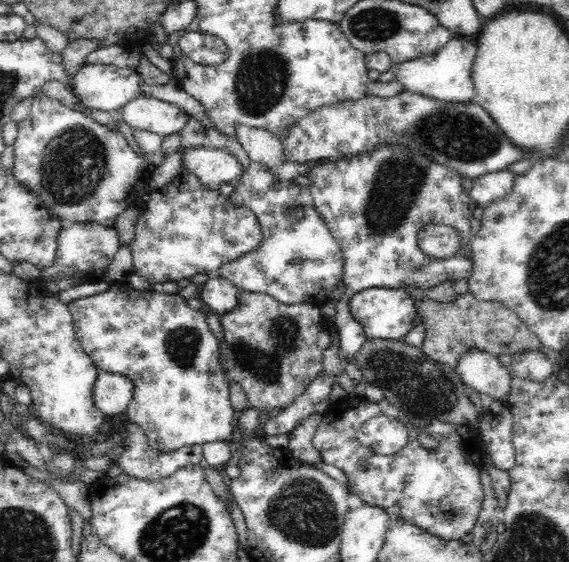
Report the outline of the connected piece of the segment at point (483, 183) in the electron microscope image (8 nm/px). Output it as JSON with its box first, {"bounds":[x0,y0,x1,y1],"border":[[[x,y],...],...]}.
{"bounds":[469,170,517,209],"border":[[[502,170],[481,176],[479,179],[474,180],[472,190],[469,191],[470,199],[474,200],[476,207],[479,205],[483,209],[496,199],[504,197],[508,192],[514,188],[517,175],[511,173],[510,170]]]}

